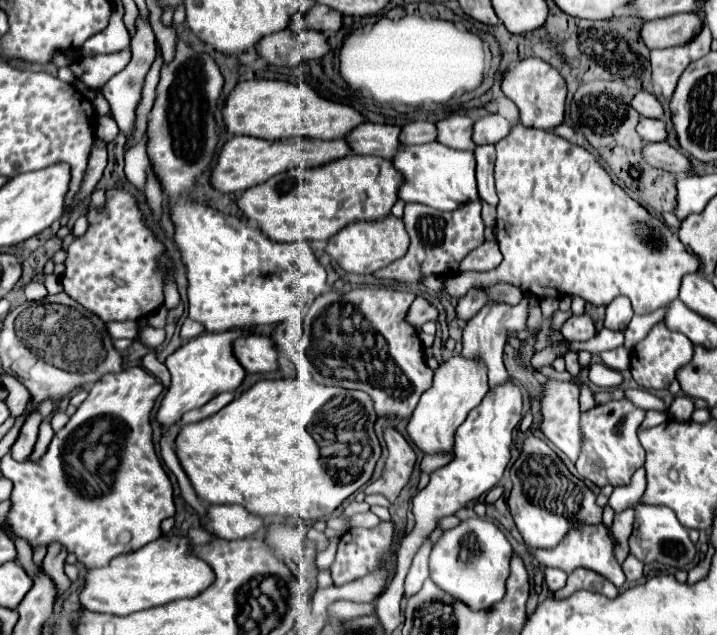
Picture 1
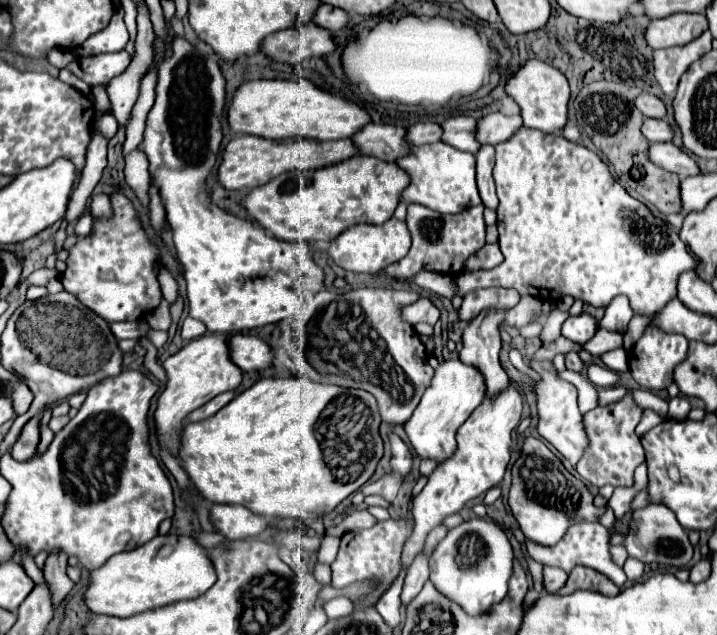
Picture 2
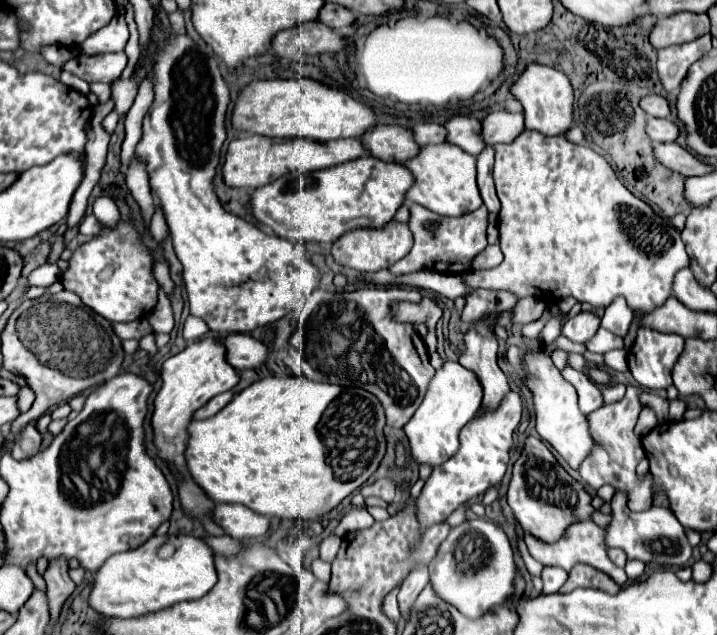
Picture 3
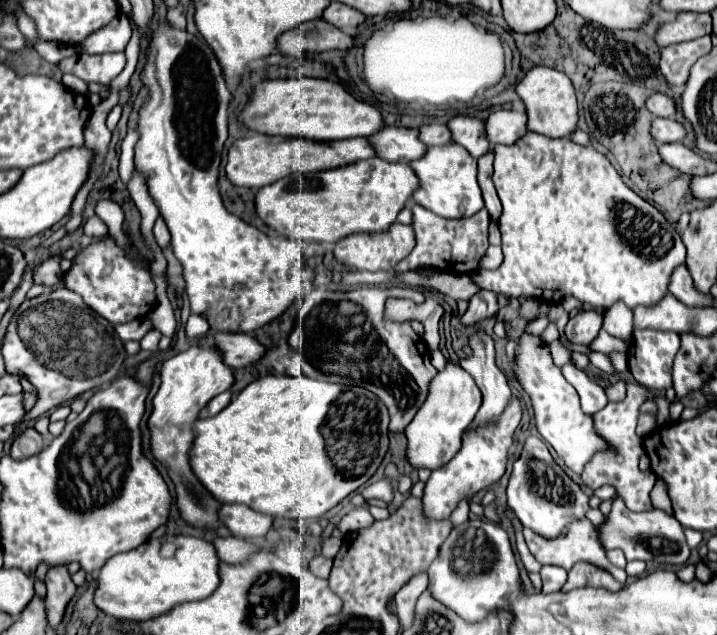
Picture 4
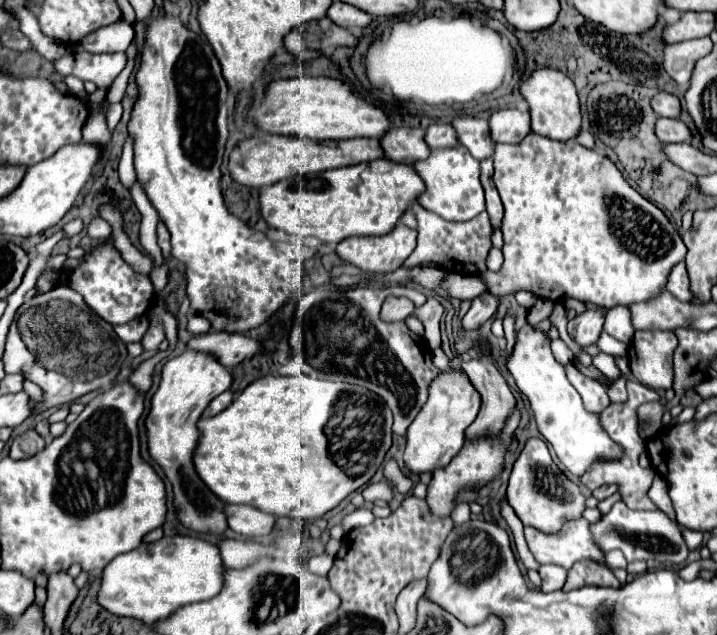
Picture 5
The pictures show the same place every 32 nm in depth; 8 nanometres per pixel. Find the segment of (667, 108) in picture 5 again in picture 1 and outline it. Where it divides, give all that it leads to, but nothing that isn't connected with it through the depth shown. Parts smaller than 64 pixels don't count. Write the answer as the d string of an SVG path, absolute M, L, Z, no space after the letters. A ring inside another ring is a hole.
M638 92L632 100L632 108L636 108L646 118L662 118L664 116L662 104L650 92Z

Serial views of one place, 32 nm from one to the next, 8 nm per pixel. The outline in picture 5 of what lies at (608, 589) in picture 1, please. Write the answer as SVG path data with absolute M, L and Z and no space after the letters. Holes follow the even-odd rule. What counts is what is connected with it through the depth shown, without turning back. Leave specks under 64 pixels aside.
M580 560L568 570L564 590L566 592L576 590L576 588L582 588L582 586L588 586L588 584L612 586L612 588L620 586L618 578L614 576L614 572L606 564L596 562L596 560Z

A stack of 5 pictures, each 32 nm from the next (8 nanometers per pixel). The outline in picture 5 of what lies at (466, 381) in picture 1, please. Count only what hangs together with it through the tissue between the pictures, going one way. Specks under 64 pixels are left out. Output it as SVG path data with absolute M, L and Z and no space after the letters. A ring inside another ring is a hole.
M446 370L430 384L430 396L428 402L422 406L420 414L408 428L408 444L404 450L404 466L412 474L424 474L434 472L438 468L444 468L450 464L450 460L462 450L464 446L464 432L466 428L476 420L480 408L480 396L472 388L468 376L464 372Z

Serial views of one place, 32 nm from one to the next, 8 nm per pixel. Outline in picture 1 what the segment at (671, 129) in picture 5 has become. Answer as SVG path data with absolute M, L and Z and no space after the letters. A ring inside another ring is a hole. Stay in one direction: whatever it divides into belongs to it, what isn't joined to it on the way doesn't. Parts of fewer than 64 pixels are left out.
M640 118L638 132L646 142L662 142L668 138L666 122L664 120L654 120L654 118Z

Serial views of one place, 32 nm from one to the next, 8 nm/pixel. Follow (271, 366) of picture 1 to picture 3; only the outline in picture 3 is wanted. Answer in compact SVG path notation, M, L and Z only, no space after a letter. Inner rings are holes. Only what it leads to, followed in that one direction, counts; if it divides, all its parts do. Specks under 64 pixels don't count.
M224 334L218 336L218 340L226 348L228 364L234 366L236 370L258 368L260 364L264 364L268 356L266 346L260 340L252 338L250 334Z

